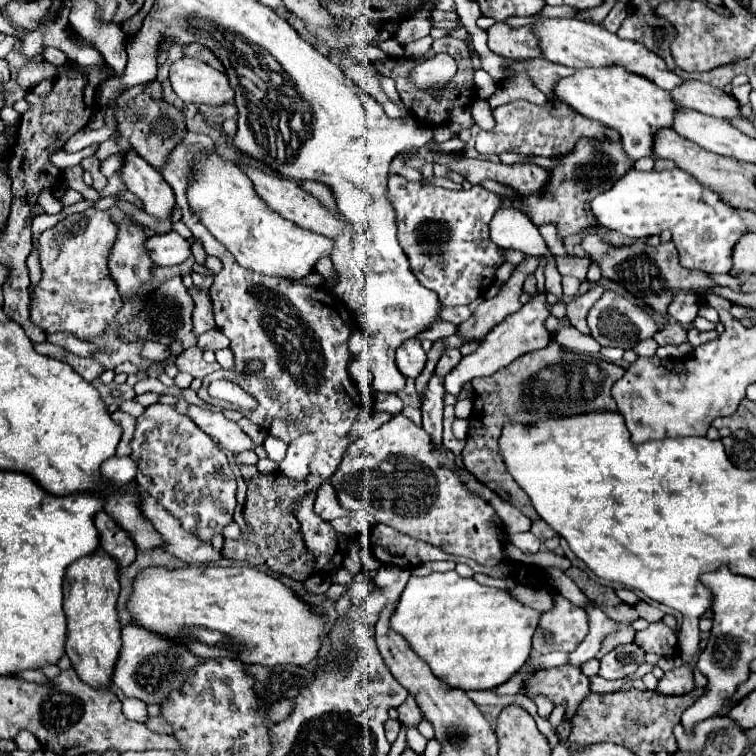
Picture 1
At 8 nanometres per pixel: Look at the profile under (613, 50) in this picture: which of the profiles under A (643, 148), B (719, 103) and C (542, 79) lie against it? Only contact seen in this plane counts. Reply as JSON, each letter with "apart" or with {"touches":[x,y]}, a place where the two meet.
{"A":{"touches":[628,71]},"B":{"touches":[677,86]},"C":{"touches":[558,63]}}

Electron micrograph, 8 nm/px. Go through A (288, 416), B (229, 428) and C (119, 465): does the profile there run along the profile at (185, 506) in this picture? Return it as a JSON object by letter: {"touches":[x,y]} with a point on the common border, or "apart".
{"A":"apart","B":{"touches":[207,434]},"C":{"touches":[137,466]}}

